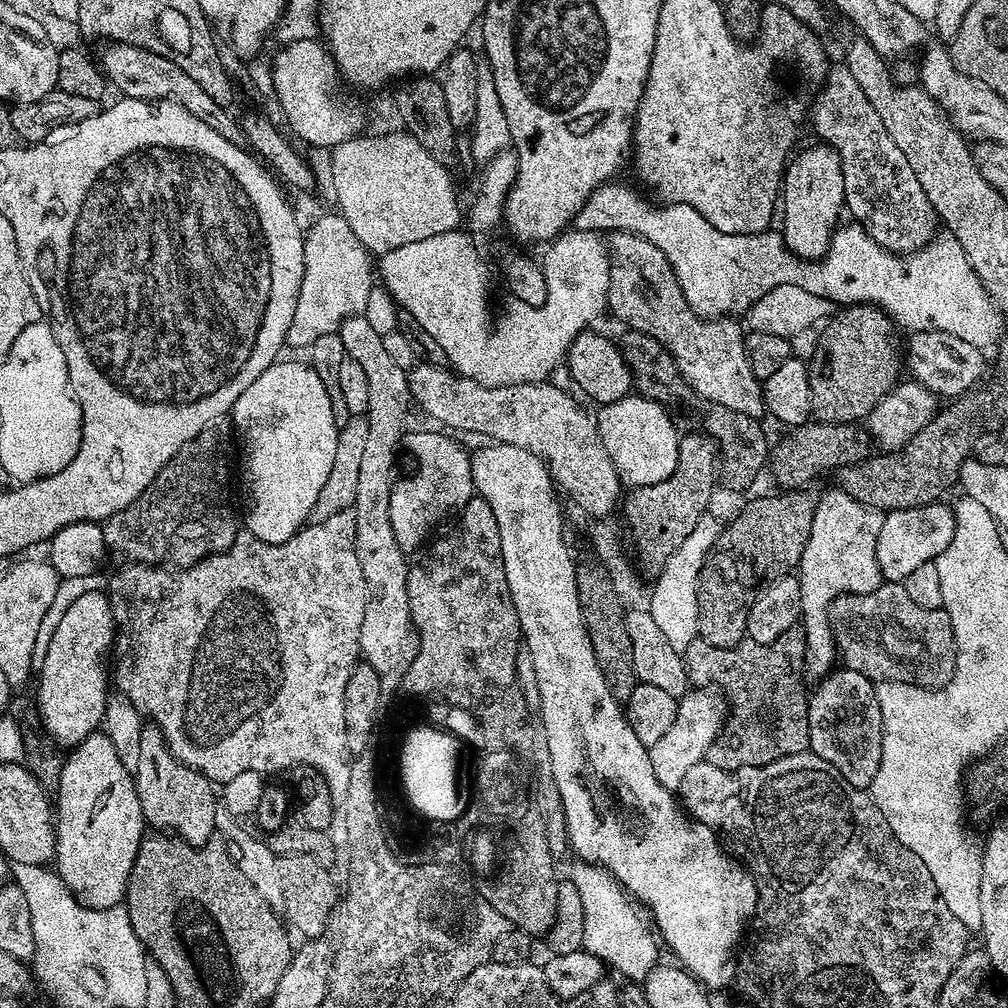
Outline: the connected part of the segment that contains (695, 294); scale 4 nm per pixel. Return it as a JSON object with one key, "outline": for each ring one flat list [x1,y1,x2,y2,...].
{"outline":[[609,182,600,184,586,198,582,210,572,219,571,227,577,232,594,232,611,234,614,232,634,232,646,238,670,262,674,274,678,278,678,286,682,286,682,294,686,302,702,318,736,318,747,313,762,294,766,294,774,286,793,284,802,286,802,290,810,290,810,294,818,294,831,300,833,305,847,306,850,304,875,304,881,308,897,325,900,324,912,332,927,332,929,329,946,334,954,334,954,338,962,338,962,342,970,342,970,346,988,350,999,341,1001,309,986,294,978,274,974,274,972,264,966,258,962,246,951,234,936,234,924,248,907,255,888,252,878,242,868,236,867,230,859,223,837,227,828,243,826,254,818,260,801,260,793,256,784,245,784,237,779,231,769,230,758,234,726,234,720,228,710,226,698,210,688,204,669,204,661,206,651,199,643,200,632,188,624,184]]}

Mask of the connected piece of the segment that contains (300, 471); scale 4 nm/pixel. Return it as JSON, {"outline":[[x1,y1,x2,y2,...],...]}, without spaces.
{"outline":[[277,359,276,363,262,370,262,374,258,374,242,394,238,394,238,402,234,402,230,413,238,444,240,440,244,447,244,480,252,499,248,504,246,528,254,538,271,544,286,542,309,523,310,510,314,510,318,493,322,486,326,486,326,478,330,478,340,433,330,406,330,394,326,394,326,386,322,386,322,378,314,374,311,363,303,359,284,359]]}

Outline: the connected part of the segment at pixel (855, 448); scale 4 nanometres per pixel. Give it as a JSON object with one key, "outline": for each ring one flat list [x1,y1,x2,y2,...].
{"outline":[[809,422,797,424,791,429,789,436,775,441,770,452,770,472,784,490,800,490,811,480,819,476,835,473,847,464,857,464,860,460,868,459,870,455,870,437,863,427,856,424,825,424]]}

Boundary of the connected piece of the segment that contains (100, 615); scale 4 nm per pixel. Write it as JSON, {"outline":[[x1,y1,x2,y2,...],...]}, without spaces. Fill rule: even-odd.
{"outline":[[103,591,77,598,54,631,36,684,36,708,40,711,39,727,47,732,52,743,71,750,104,722,104,704,109,698,110,653,114,648,116,623,110,602]]}

